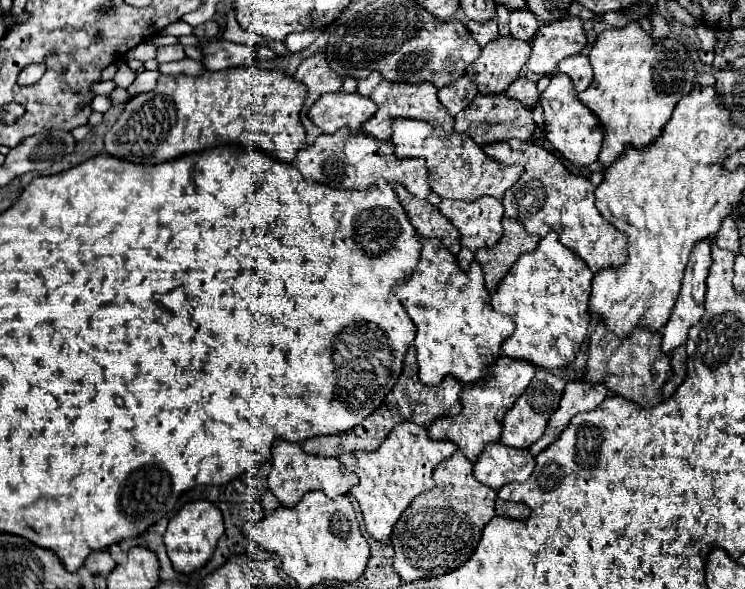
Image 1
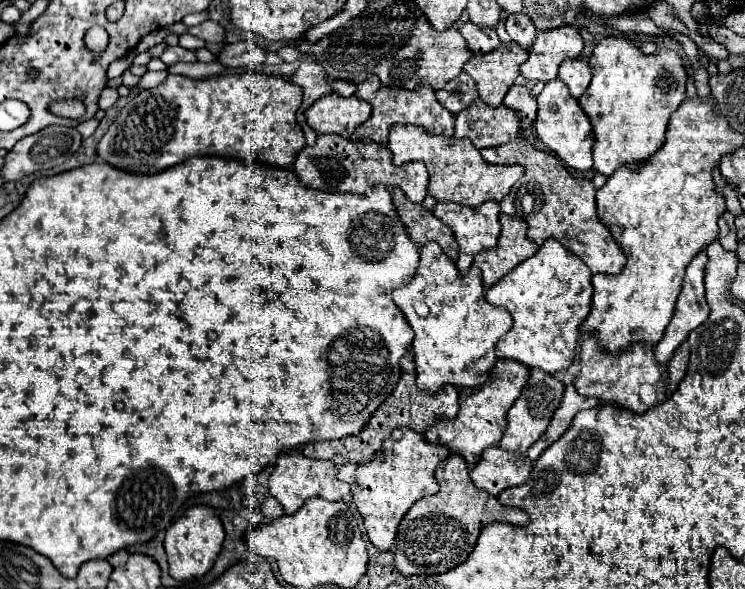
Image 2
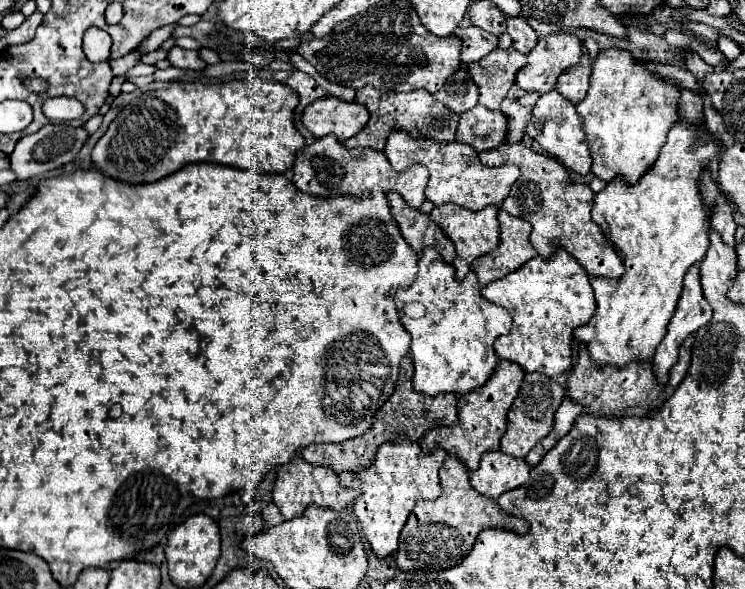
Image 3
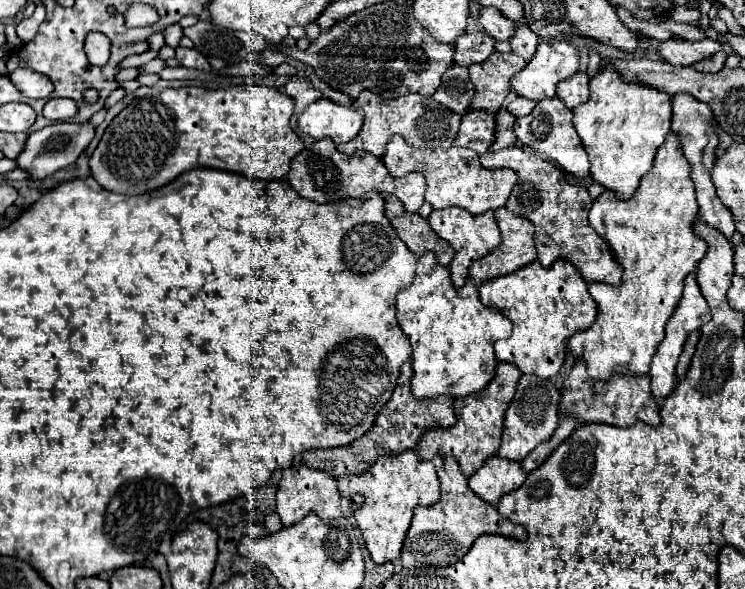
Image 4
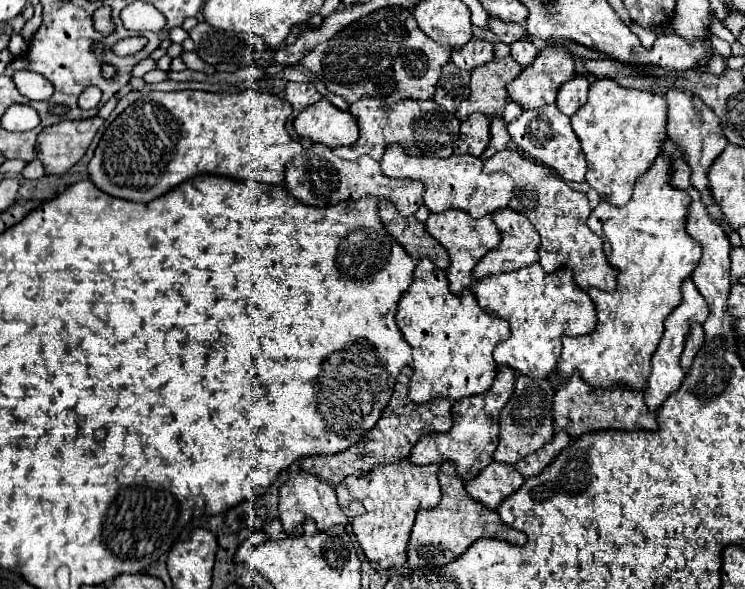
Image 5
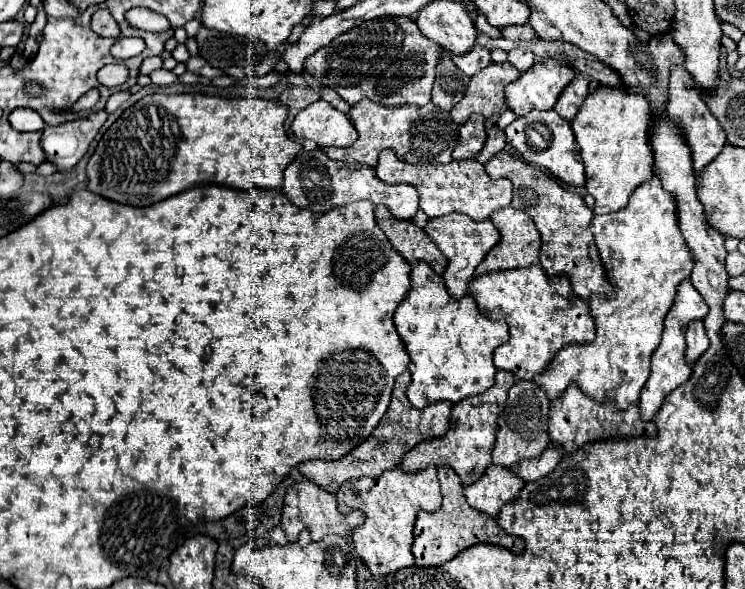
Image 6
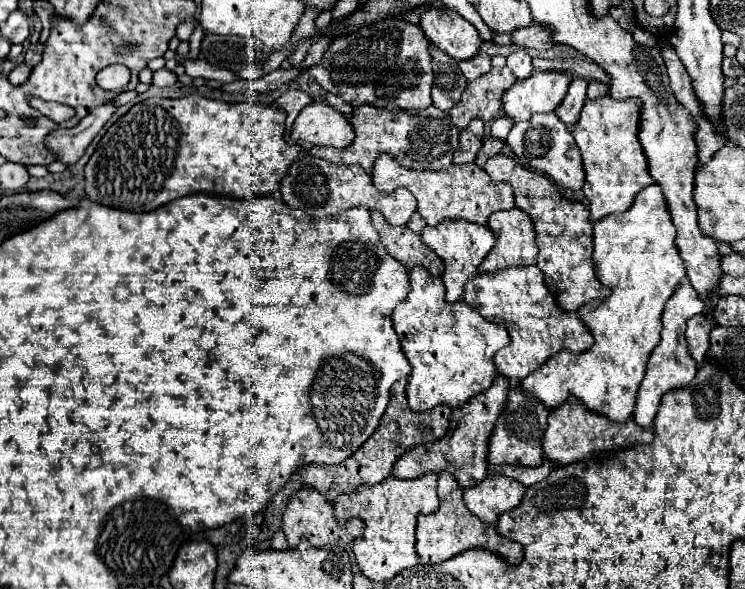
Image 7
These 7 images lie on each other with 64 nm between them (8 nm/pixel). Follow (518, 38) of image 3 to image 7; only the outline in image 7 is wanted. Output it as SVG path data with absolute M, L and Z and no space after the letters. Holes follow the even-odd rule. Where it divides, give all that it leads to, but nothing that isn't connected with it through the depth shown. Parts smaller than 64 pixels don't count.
M516 50L506 58L506 66L512 70L516 80L524 80L532 74L532 58L524 50Z

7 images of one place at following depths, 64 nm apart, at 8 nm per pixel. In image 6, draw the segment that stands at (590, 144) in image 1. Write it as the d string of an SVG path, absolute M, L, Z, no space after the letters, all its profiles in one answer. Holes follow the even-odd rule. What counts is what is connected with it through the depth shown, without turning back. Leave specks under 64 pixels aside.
M532 110L532 114L524 118L516 118L506 128L506 140L508 144L520 154L520 158L532 166L538 166L542 170L548 170L556 180L570 184L570 186L584 186L584 164L578 158L578 146L574 140L574 132L570 128L570 122L560 118L554 110Z

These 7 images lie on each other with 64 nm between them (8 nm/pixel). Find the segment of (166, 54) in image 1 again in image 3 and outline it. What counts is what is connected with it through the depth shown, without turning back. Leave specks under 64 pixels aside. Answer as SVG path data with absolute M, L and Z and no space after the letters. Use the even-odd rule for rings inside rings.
M174 46L170 50L168 60L176 68L190 68L190 70L204 70L206 68L206 62L198 56L198 50L184 50L180 46Z

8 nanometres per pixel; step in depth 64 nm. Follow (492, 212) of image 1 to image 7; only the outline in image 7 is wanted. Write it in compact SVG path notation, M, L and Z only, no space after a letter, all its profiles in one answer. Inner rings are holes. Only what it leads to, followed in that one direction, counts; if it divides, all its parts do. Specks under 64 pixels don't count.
M442 222L440 226L426 226L422 230L422 242L426 248L430 248L434 254L438 254L444 262L444 274L442 282L446 286L446 302L458 302L464 294L464 284L472 276L476 276L480 262L486 258L486 254L494 248L496 236L488 226L476 226L472 222Z

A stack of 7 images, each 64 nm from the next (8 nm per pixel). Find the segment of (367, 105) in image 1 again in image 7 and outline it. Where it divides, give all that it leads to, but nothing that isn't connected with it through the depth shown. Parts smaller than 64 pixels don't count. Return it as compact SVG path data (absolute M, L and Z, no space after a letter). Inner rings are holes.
M314 100L298 114L290 138L314 146L346 148L354 140L354 130L338 110L322 100Z

